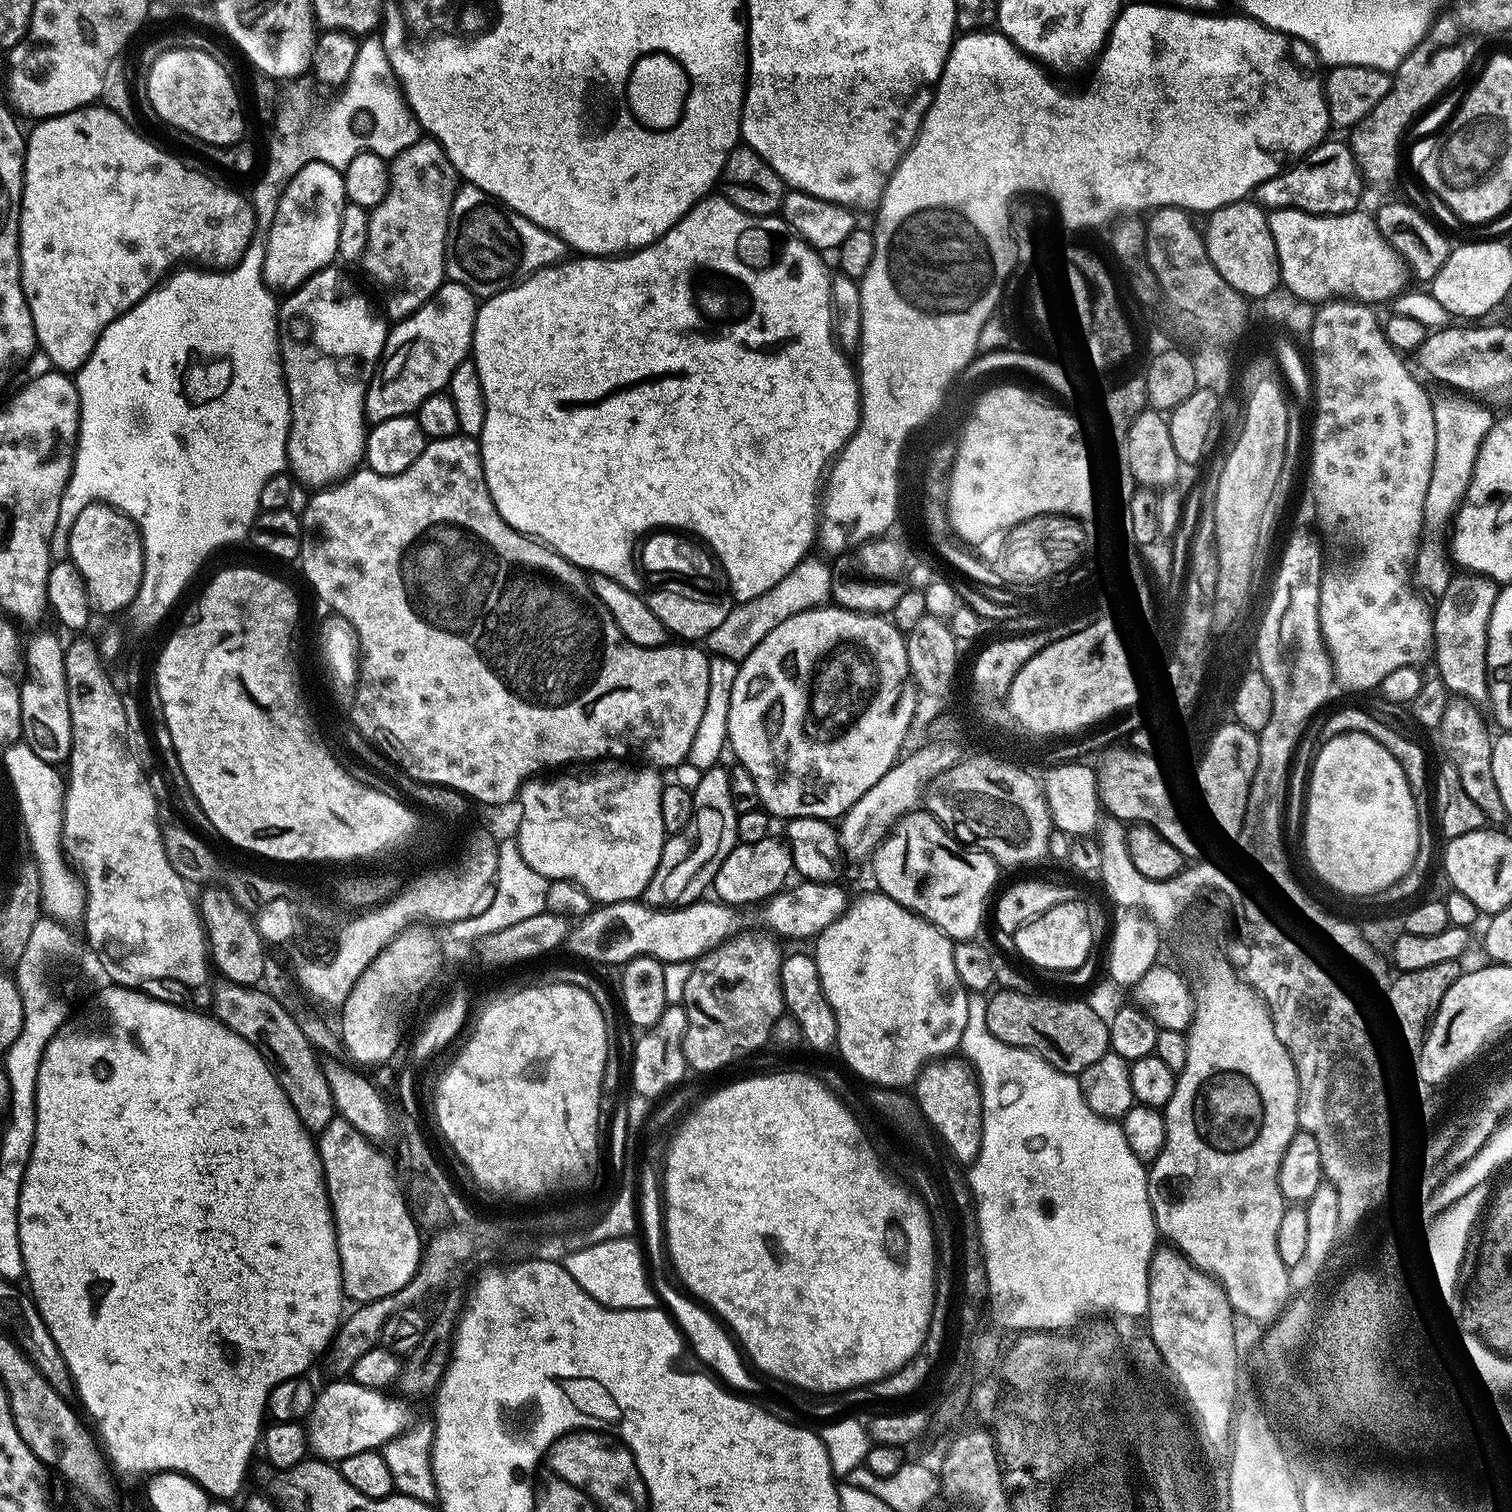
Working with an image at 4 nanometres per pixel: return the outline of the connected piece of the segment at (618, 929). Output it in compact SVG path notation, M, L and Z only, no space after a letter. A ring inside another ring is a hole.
M700 898L695 904L671 907L647 908L644 902L634 900L593 907L569 933L567 947L572 947L574 955L596 964L623 966L639 956L650 956L666 965L695 962L739 933L739 911L731 904Z

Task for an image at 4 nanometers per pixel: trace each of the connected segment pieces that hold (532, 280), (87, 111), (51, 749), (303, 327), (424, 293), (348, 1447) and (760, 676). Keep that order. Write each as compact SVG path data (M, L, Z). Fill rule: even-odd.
M709 194L704 199L699 200L694 207L681 218L676 225L662 238L658 238L647 248L638 248L627 254L617 254L611 258L603 256L584 256L576 258L580 260L565 259L563 262L553 264L550 268L544 268L541 272L535 272L532 276L527 276L520 283L502 290L498 294L487 297L477 307L476 321L474 322L474 334L472 335L472 350L470 359L475 362L478 370L478 378L482 378L482 394L486 398L486 422L482 422L482 434L479 436L480 457L484 467L484 477L486 486L490 490L490 498L502 514L502 518L514 530L518 530L524 536L530 536L534 540L539 540L547 548L559 554L563 560L570 561L575 568L583 570L585 573L603 572L606 578L614 578L614 582L622 585L629 583L628 579L637 575L637 561L634 559L632 547L636 544L636 536L643 532L651 533L653 530L679 530L681 533L692 533L698 538L705 540L707 548L714 550L718 562L724 571L726 588L732 591L733 601L737 605L750 602L758 598L765 589L772 588L776 583L782 581L786 575L790 574L800 560L809 555L808 547L814 544L818 536L818 493L822 488L822 477L829 467L830 461L842 449L844 443L856 433L856 427L860 421L860 386L857 373L848 365L848 360L840 345L837 343L833 333L832 321L832 281L830 271L824 266L824 260L817 249L811 248L801 236L796 235L788 227L786 221L779 215L774 216L755 216L746 214L738 210L729 200L725 200L723 195Z
M85 106L63 113L61 116L46 117L33 123L32 133L26 136L24 149L24 189L20 199L20 281L22 294L26 294L26 306L30 306L30 318L34 318L34 334L39 351L50 358L53 369L65 374L75 374L90 358L102 330L110 326L123 312L130 311L146 294L157 287L181 262L199 262L204 266L224 268L240 259L240 255L253 241L252 230L258 217L252 211L247 195L239 196L232 188L211 180L204 172L195 172L164 148L151 144L139 136L133 125L126 123L118 114L103 106Z
M36 632L28 640L28 645L26 643L22 648L22 664L26 669L28 667L28 673L25 674L24 680L19 681L20 686L20 701L22 702L22 740L23 743L30 749L34 750L34 754L38 758L42 758L46 764L53 766L59 765L58 762L67 761L68 758L68 745L70 743L70 733L72 727L70 726L70 710L68 709L68 691L66 690L66 662L64 661L64 650L66 644L65 641L60 641L58 637L52 632Z
M336 266L316 272L295 292L287 293L279 305L280 362L284 365L284 382L288 385L292 407L288 468L299 483L301 480L302 483L309 484L312 490L319 490L342 480L364 460L364 395L372 381L372 373L380 363L380 355L384 353L384 343L390 327L389 321L381 316L368 301L367 294L360 292L359 286L346 273L339 272Z
M421 138L414 142L414 146L391 157L388 194L381 204L371 209L370 238L366 242L362 265L380 283L384 304L388 307L387 315L393 321L417 312L445 283L444 247L448 245L448 219L457 187L453 165L437 140Z
M336 1378L333 1384L321 1387L306 1421L311 1451L321 1460L339 1462L350 1458L350 1454L383 1449L386 1442L403 1435L413 1423L412 1412L398 1397L388 1395L392 1394L367 1388L351 1378Z
M821 606L810 608L786 618L770 630L753 648L750 655L739 661L730 694L728 715L728 744L737 756L738 764L745 767L757 786L757 794L764 812L776 816L789 816L792 822L804 820L835 821L846 813L897 762L903 734L909 723L907 715L896 716L900 699L904 696L906 676L906 636L899 632L883 615L870 612L852 612L847 606Z

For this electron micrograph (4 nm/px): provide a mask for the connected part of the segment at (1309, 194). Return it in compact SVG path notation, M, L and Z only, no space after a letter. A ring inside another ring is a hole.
M1325 139L1314 151L1285 167L1280 175L1262 182L1254 196L1265 209L1303 208L1317 214L1355 212L1361 207L1360 195L1364 192L1365 177L1351 143Z

